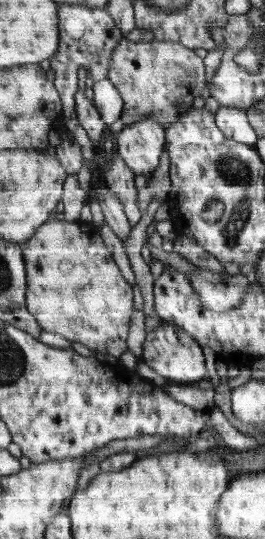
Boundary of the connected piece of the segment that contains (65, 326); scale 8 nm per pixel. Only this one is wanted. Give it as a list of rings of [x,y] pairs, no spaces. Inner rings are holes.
[[[49,220],[22,245],[28,274],[26,308],[40,322],[43,330],[60,334],[70,342],[80,342],[97,353],[117,358],[129,350],[127,340],[133,322],[131,318],[136,311],[135,290],[113,260],[113,254],[105,246],[99,229],[91,222],[80,220]]]

